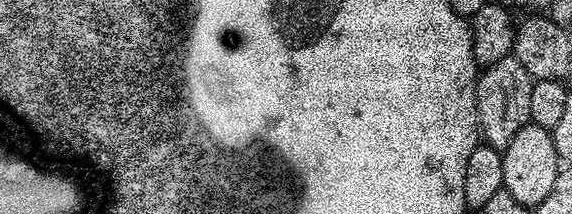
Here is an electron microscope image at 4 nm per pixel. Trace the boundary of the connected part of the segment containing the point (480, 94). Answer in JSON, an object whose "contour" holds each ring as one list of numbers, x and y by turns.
{"contour":[[512,55,480,70,477,79,477,123,484,144,504,151,517,132,530,124,533,84,534,79,527,67,523,67,523,63,519,63,519,59]]}

